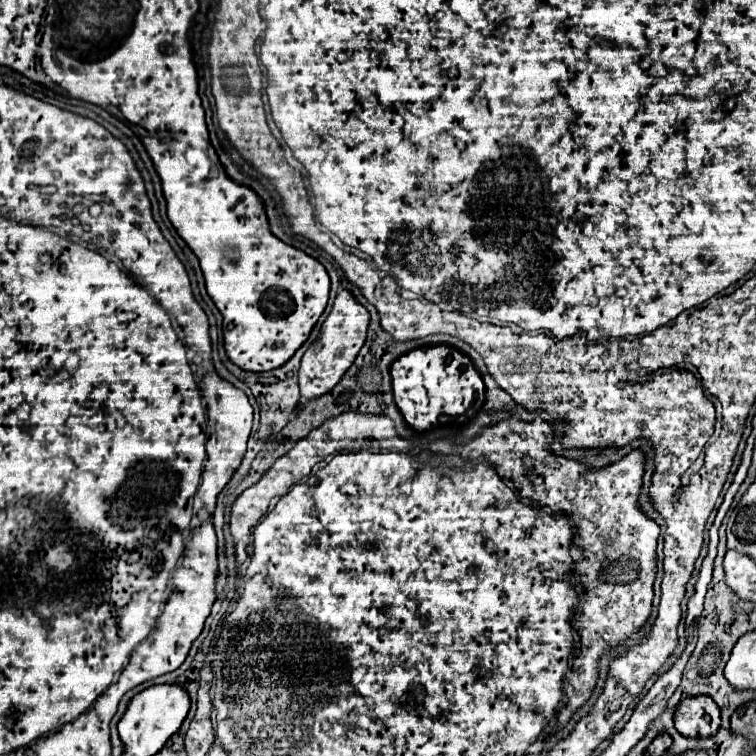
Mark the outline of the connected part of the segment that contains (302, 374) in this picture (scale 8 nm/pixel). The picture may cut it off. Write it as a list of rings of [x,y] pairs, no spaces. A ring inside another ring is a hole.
[[[341,290],[335,298],[335,304],[325,318],[319,334],[319,342],[313,344],[313,348],[307,348],[307,352],[301,358],[301,368],[299,368],[299,388],[301,396],[305,400],[317,398],[325,392],[329,392],[341,376],[347,372],[347,368],[353,364],[355,356],[359,354],[361,346],[365,344],[367,336],[367,326],[369,326],[369,312],[365,306],[361,306],[349,290]]]

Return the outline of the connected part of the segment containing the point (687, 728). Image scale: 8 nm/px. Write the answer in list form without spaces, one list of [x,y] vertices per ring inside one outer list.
[[[693,696],[677,706],[673,720],[685,738],[709,738],[719,730],[719,716],[719,706],[709,696]]]

